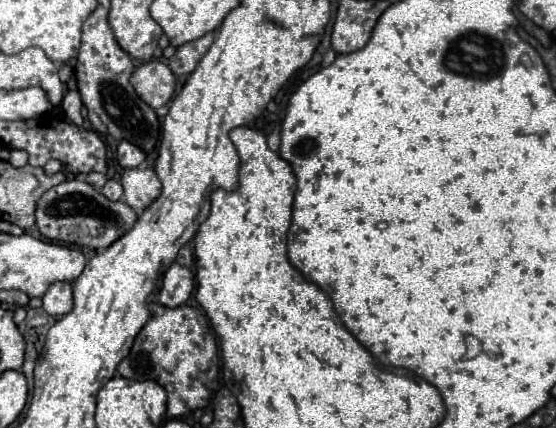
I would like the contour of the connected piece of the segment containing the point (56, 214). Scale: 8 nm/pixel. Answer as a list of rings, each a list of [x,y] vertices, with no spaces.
[[[66,180],[52,190],[44,192],[36,206],[36,224],[42,236],[54,242],[66,244],[80,244],[92,250],[104,250],[128,230],[132,230],[136,222],[136,212],[124,202],[112,202],[104,198],[98,190],[94,190],[84,180]]]

